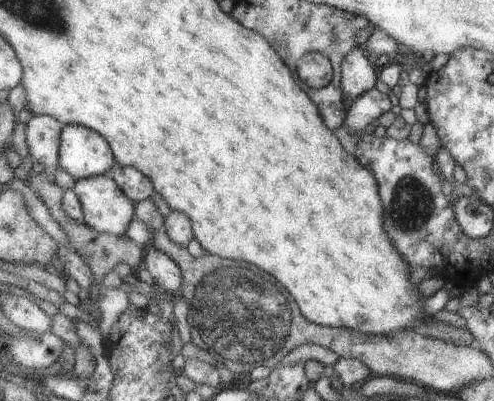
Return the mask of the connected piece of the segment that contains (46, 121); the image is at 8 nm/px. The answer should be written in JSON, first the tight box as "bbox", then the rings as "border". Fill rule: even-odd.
{"bbox":[25,115,64,180],"border":[[[25,115],[27,154],[44,167],[42,173],[51,180],[58,167],[60,132],[64,124],[50,116]]]}

